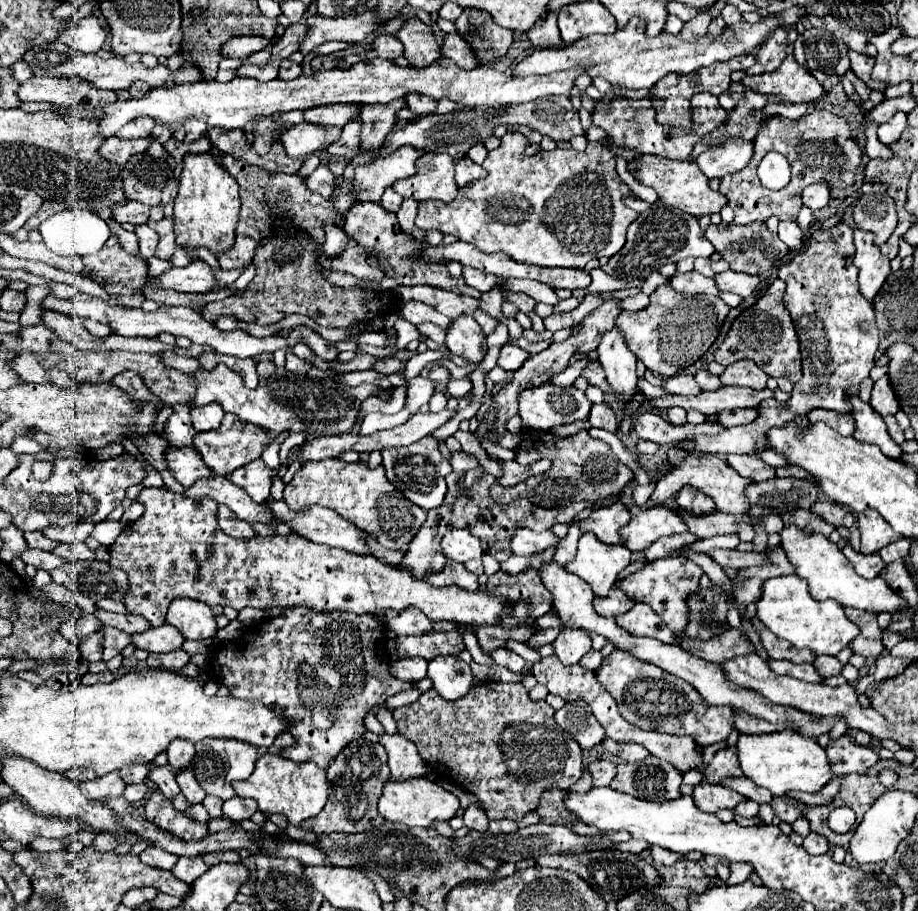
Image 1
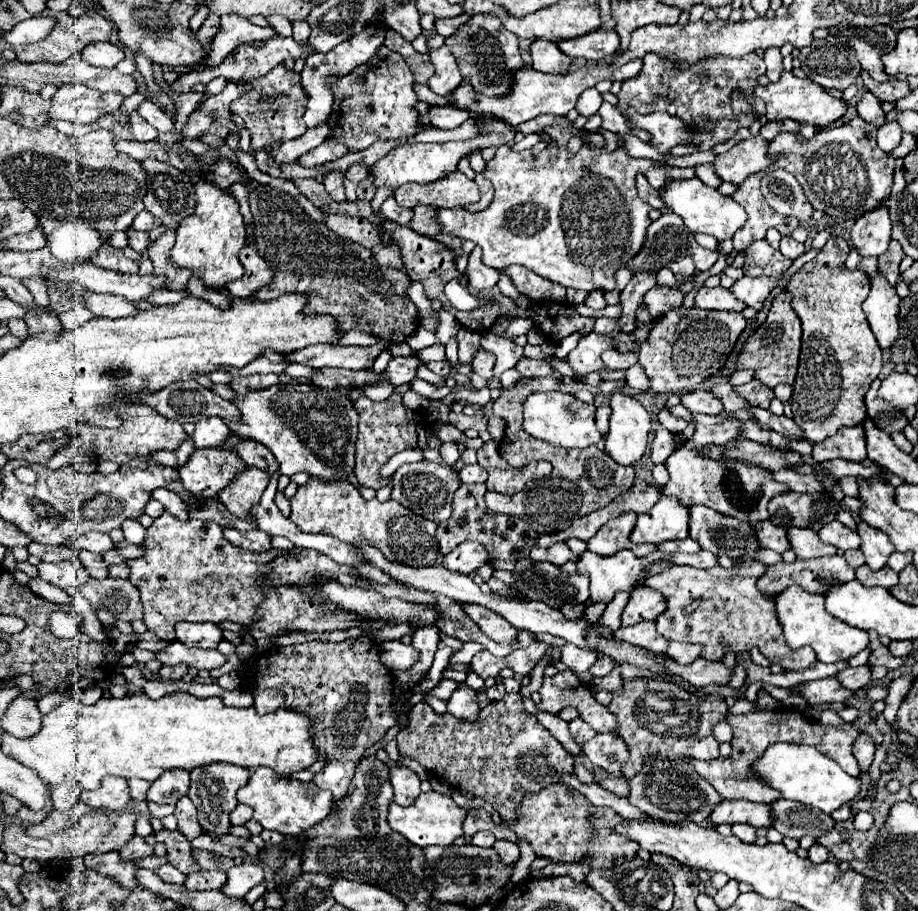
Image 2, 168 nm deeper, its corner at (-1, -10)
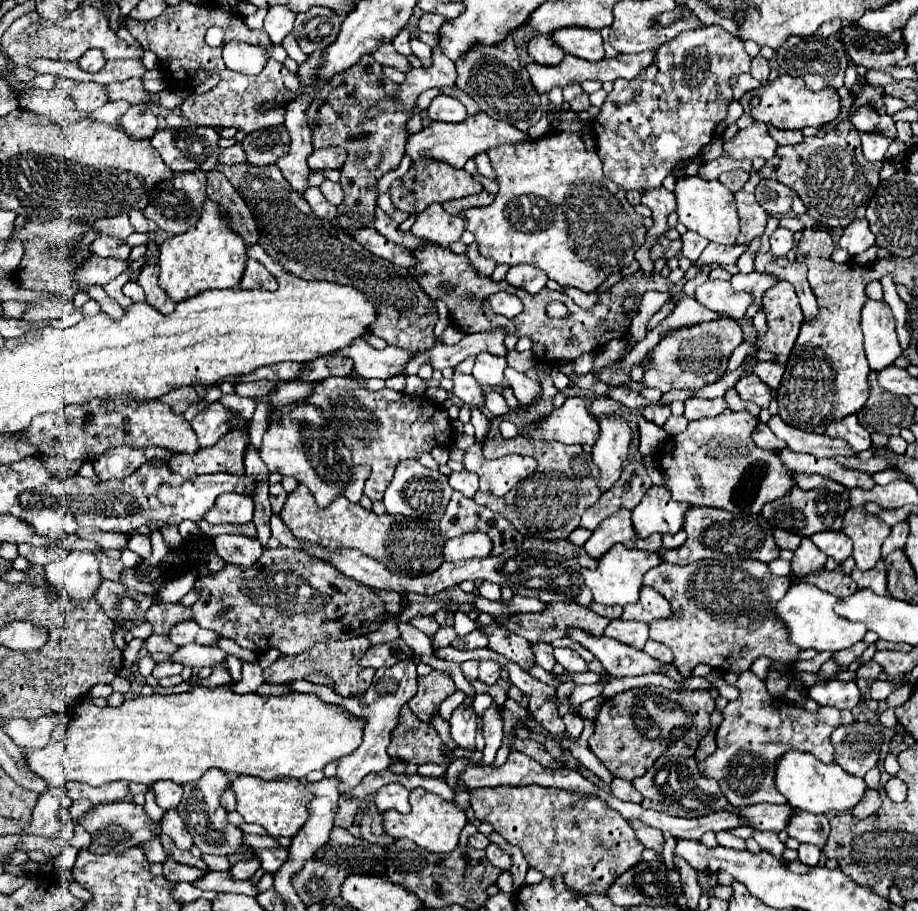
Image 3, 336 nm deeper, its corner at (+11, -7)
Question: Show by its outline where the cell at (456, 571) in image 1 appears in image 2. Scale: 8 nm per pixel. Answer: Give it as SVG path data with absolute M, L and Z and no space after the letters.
M462 605L464 611L468 613L468 617L480 625L480 631L490 637L492 641L496 643L502 643L502 645L510 645L510 643L516 643L516 637L518 637L518 631L516 627L512 627L506 619L502 619L500 615L492 613L490 609L486 607L480 607L480 605Z

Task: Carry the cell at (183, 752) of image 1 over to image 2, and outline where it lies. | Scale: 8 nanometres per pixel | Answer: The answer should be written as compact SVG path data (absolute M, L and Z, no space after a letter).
M182 769L166 771L164 775L160 775L160 779L156 779L156 783L152 783L148 791L148 801L176 805L176 801L188 793L188 785L190 785L188 771Z

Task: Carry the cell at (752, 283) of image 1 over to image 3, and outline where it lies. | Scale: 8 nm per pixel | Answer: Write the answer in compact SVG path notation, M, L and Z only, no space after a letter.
M750 272L750 274L736 274L732 276L732 288L736 292L748 292L754 298L754 304L758 306L762 302L762 296L768 288L772 288L778 280L768 276L768 274L760 274L760 272Z

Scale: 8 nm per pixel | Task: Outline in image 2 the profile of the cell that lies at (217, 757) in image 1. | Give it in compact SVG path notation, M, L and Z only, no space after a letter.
M212 763L212 765L206 765L206 767L198 767L190 773L192 781L190 781L188 797L192 799L192 803L198 809L198 821L202 825L204 833L208 833L212 839L220 839L232 827L230 813L238 805L236 791L248 783L250 773L252 771L248 771L244 767L234 767L230 763Z

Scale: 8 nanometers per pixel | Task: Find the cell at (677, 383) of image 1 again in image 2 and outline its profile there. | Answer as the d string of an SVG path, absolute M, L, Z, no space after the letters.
M694 391L682 397L682 405L692 413L706 413L706 415L720 415L724 411L720 399L708 391Z

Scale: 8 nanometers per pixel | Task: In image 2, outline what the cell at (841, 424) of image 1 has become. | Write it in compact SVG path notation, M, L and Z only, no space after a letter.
M854 425L854 427L840 427L840 431L820 443L814 443L812 457L816 461L828 461L842 457L846 461L862 463L866 455L866 443L864 443L864 425Z

